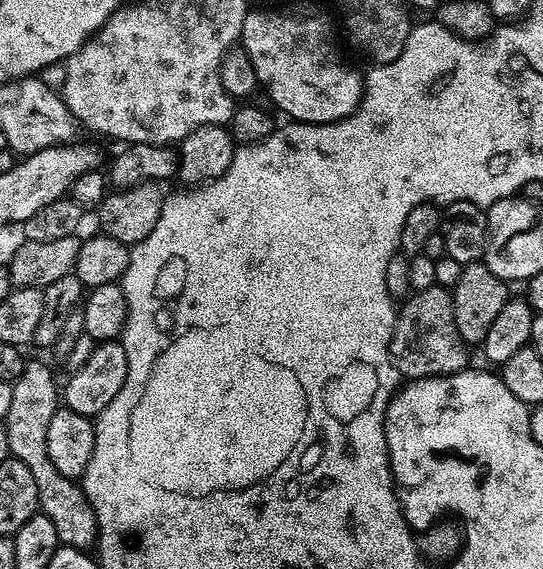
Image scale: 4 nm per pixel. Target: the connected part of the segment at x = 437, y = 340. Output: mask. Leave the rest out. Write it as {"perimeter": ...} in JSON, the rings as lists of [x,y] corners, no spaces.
{"perimeter":[[[435,284],[428,290],[412,292],[410,296],[411,298],[398,310],[395,318],[395,331],[391,336],[391,361],[395,364],[400,378],[446,377],[449,373],[460,373],[461,370],[468,368],[467,352],[469,349],[457,331],[452,290],[443,289]]]}

